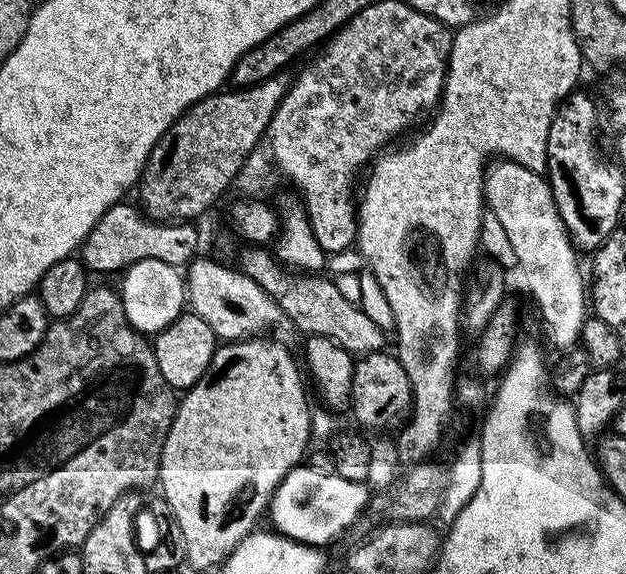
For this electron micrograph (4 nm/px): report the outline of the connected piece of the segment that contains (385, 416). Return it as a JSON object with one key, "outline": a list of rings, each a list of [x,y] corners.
{"outline":[[[390,352],[370,353],[358,358],[351,376],[351,403],[349,413],[359,425],[367,429],[391,429],[402,426],[408,420],[413,398],[409,375],[401,367],[398,356]]]}

